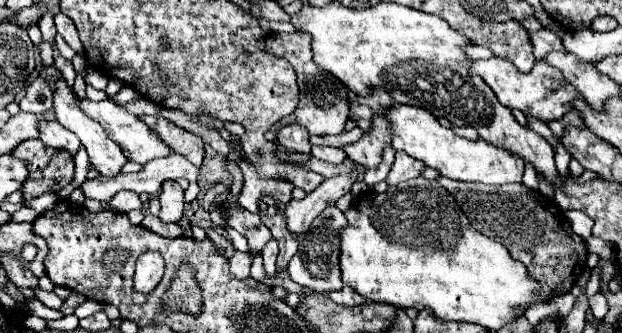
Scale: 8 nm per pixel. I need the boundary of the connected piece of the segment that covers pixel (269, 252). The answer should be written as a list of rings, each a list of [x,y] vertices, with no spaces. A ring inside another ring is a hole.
[[[272,238],[264,248],[262,248],[262,258],[264,258],[264,268],[268,276],[276,274],[276,256],[278,256],[278,240]]]

